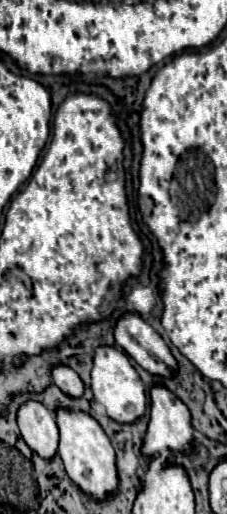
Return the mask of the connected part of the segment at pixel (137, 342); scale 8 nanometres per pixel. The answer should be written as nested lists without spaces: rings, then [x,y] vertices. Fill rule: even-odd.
[[[125,312],[115,324],[115,342],[149,374],[167,378],[175,372],[177,360],[163,338],[139,316]]]

